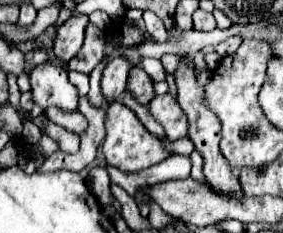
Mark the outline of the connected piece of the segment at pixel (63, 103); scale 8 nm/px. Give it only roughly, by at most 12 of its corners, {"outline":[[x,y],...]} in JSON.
{"outline":[[37,65],[29,73],[33,101],[77,111],[79,93],[63,67]]}

